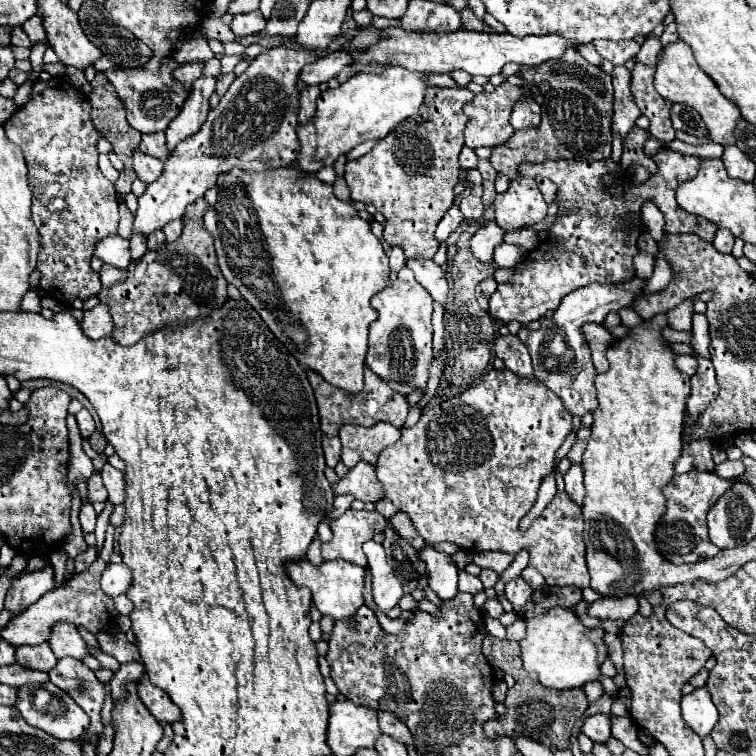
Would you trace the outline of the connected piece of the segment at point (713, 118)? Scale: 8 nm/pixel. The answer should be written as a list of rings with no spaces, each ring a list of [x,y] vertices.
[[[676,40],[674,44],[664,46],[660,54],[662,56],[658,60],[656,74],[654,74],[656,92],[660,92],[662,98],[666,98],[670,102],[678,102],[678,104],[694,108],[702,116],[702,120],[706,122],[708,130],[712,132],[710,134],[712,142],[718,142],[722,146],[734,144],[732,132],[734,132],[734,126],[738,124],[738,118],[740,118],[738,106],[732,100],[726,100],[724,94],[718,90],[718,86],[712,82],[712,78],[698,66],[690,46],[686,46],[682,40]]]

